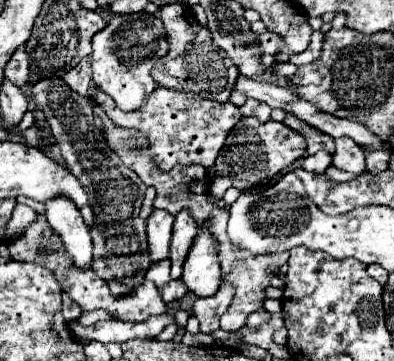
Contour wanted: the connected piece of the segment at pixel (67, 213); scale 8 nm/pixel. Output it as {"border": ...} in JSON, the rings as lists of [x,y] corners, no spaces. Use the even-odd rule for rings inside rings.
{"border":[[[54,197],[46,201],[46,217],[52,229],[64,241],[66,253],[72,257],[74,265],[80,269],[90,269],[92,265],[92,237],[84,223],[80,209],[68,197]]]}

